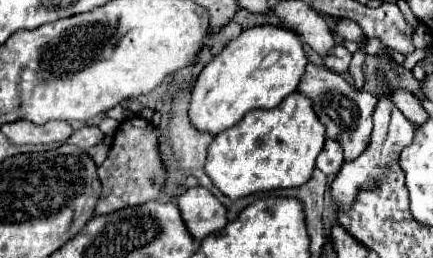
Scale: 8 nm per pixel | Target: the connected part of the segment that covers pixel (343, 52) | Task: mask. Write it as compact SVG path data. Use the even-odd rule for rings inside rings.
M336 43L332 55L326 55L326 57L324 57L324 65L326 65L330 71L334 71L334 73L338 73L338 71L348 71L350 61L352 61L352 53L350 53L342 43Z

